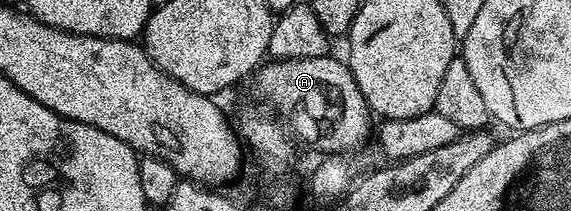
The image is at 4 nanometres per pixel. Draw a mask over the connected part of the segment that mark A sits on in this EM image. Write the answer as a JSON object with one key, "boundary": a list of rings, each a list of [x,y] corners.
{"boundary":[[[333,55],[315,59],[269,59],[252,74],[253,89],[274,109],[284,128],[298,142],[318,149],[321,155],[349,155],[369,137],[369,104],[363,99],[352,71]]]}

